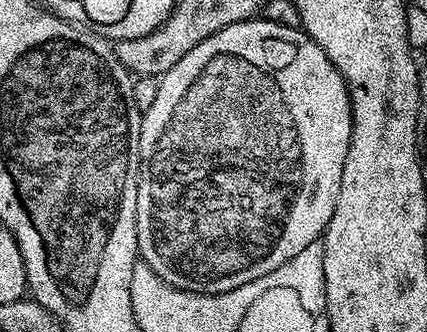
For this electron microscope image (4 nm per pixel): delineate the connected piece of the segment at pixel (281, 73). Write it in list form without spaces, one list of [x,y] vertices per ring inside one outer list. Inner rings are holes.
[[[249,20],[230,24],[222,28],[222,32],[214,32],[214,36],[190,48],[190,52],[186,52],[186,56],[182,56],[182,60],[170,68],[170,72],[159,75],[158,96],[154,96],[154,104],[150,104],[150,108],[142,111],[136,217],[139,257],[147,266],[154,268],[154,272],[158,272],[166,284],[191,294],[230,292],[234,288],[242,288],[242,284],[258,280],[258,276],[266,276],[266,272],[274,272],[274,268],[286,264],[286,260],[294,260],[302,248],[321,241],[338,204],[342,164],[346,164],[351,135],[352,105],[346,84],[338,68],[330,64],[324,49],[303,29],[284,27],[281,23],[267,20]]]

